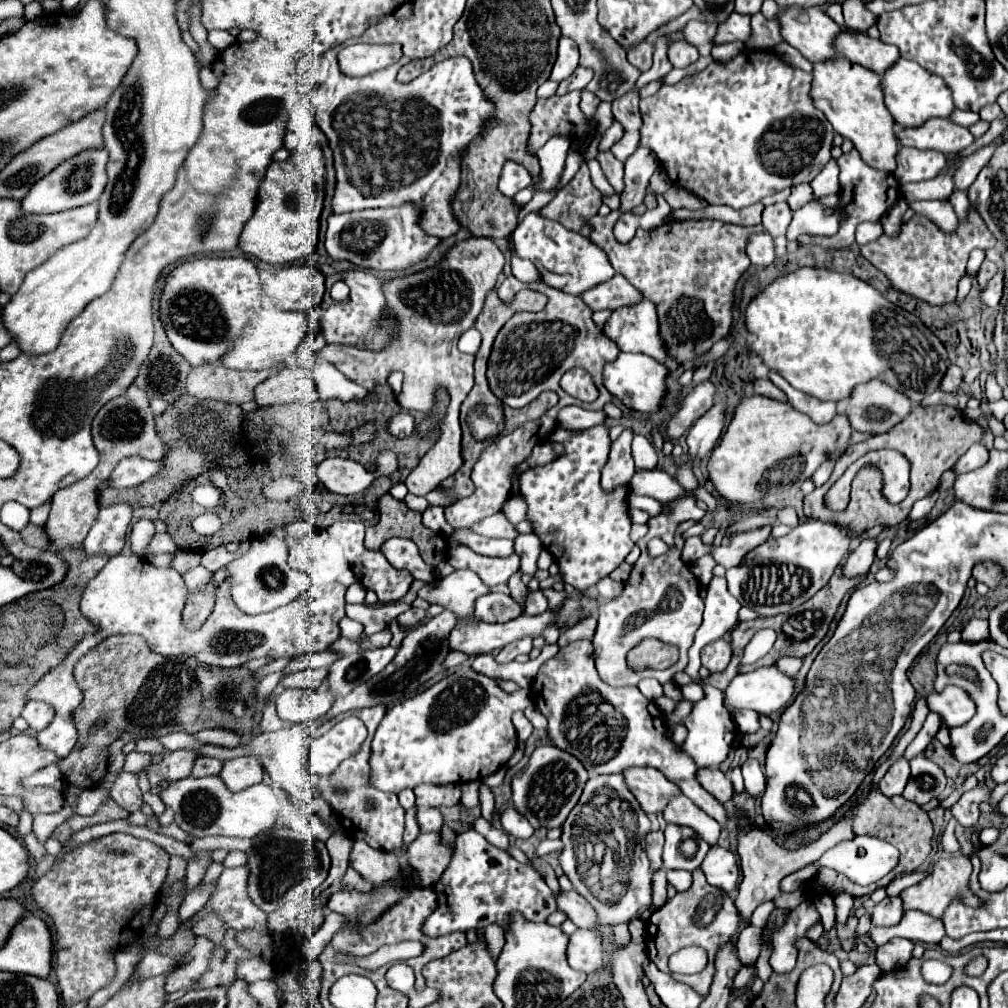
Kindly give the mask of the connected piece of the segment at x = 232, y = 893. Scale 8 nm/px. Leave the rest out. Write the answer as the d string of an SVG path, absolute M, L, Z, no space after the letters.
M247 865L225 869L217 881L217 889L215 889L213 897L209 899L205 909L193 921L215 911L219 917L225 919L229 929L235 929L235 931L257 929L261 935L269 935L267 913L261 911L249 899L247 879L249 879Z

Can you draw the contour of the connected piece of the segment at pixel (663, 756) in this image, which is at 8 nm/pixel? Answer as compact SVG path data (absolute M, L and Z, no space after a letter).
M575 641L575 643L559 649L559 653L555 657L551 657L547 663L543 663L537 673L537 679L533 681L533 687L531 687L531 701L547 717L549 743L553 743L557 749L567 751L569 755L577 757L589 773L621 773L629 767L655 767L661 773L665 773L667 779L677 783L681 787L681 791L697 807L701 807L705 813L709 813L721 827L727 825L729 815L727 815L725 807L711 793L707 793L701 787L701 783L695 779L697 765L693 763L693 759L689 759L689 755L681 753L679 747L667 737L665 717L661 715L657 705L653 705L637 687L617 687L615 689L611 685L605 685L599 679L595 661L593 661L591 641Z

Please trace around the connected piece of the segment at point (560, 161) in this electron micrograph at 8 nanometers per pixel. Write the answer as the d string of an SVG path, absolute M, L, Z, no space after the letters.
M565 137L549 139L549 143L539 149L537 157L541 163L541 175L539 175L539 183L535 185L535 191L553 191L553 193L557 191L561 173L565 169L567 151L569 151L569 139Z

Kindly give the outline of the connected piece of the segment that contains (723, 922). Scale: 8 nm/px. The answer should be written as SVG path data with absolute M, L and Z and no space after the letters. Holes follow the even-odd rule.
M697 869L697 871L693 871L693 885L687 891L675 893L675 897L669 899L661 909L657 909L651 915L651 919L647 921L649 939L651 939L649 949L653 949L653 953L655 953L655 955L649 955L649 959L661 971L673 975L669 971L669 967L667 967L667 961L675 951L679 951L683 947L689 947L689 945L703 947L707 951L707 955L709 955L707 967L697 975L673 975L673 979L691 985L695 991L699 991L703 997L707 997L711 981L713 981L713 971L715 971L715 967L713 967L715 953L717 953L719 945L723 945L723 943L727 943L729 939L735 937L737 927L739 927L739 917L737 917L737 909L735 909L731 897L725 891L709 885L703 871ZM651 933L653 933L653 937L651 937Z

